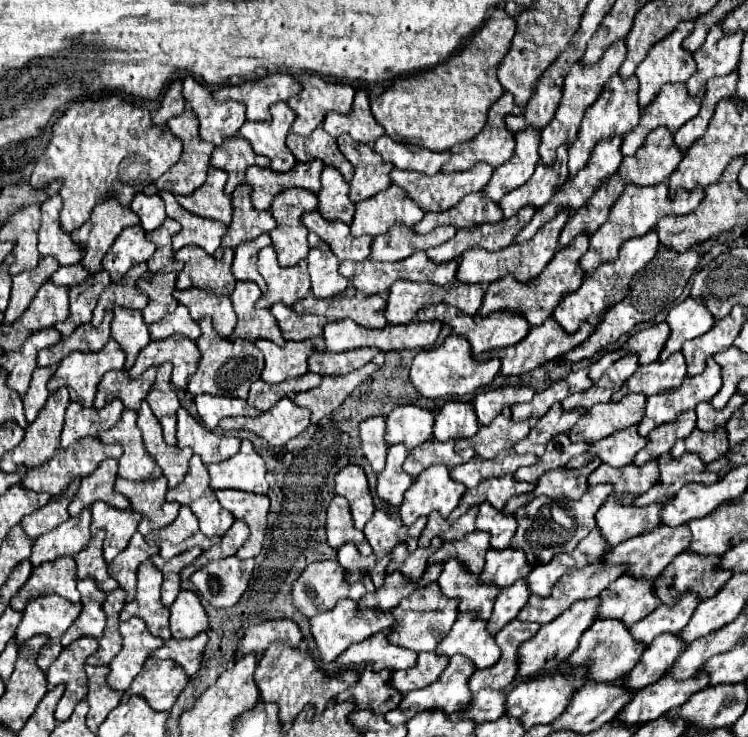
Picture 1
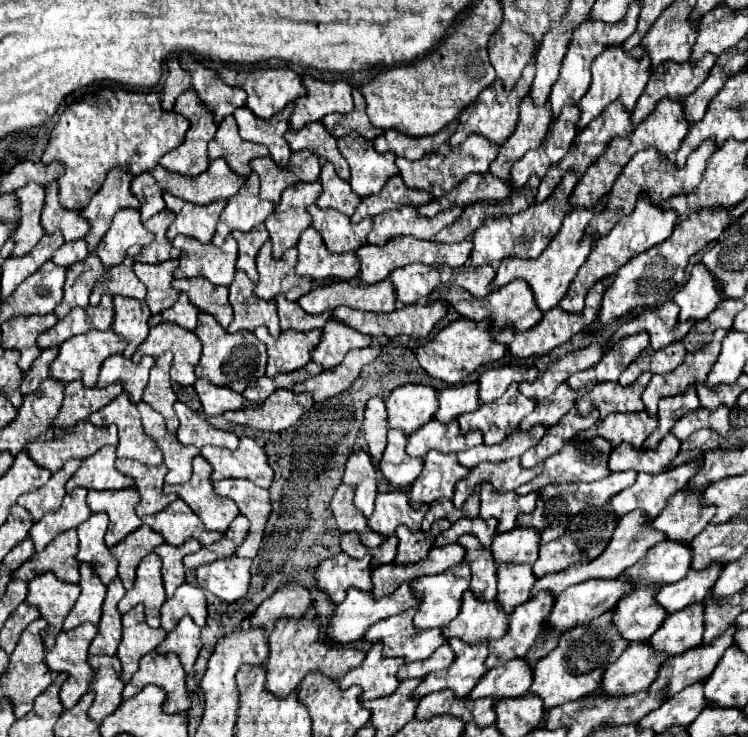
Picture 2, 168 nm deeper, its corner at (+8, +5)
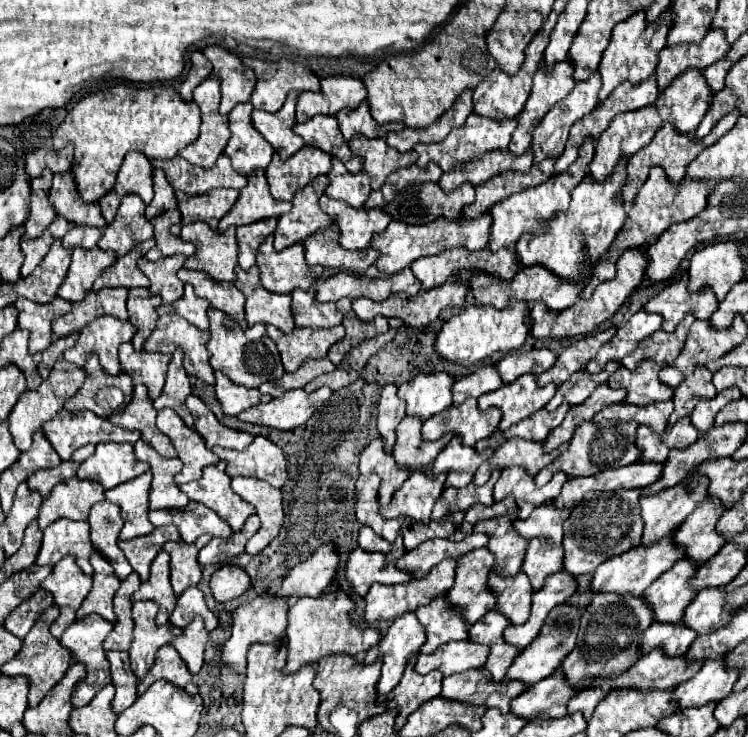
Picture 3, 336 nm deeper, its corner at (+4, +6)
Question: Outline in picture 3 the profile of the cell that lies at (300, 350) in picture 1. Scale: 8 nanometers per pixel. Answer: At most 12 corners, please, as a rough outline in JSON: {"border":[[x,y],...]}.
{"border":[[266,326],[286,372],[306,358],[324,358],[344,338],[344,326],[284,334]]}

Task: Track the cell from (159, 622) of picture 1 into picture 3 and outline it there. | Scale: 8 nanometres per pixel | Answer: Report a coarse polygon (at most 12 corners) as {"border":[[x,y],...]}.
{"border":[[168,552],[152,562],[150,580],[134,592],[136,600],[160,604],[158,624],[168,624],[176,606],[170,586]]}

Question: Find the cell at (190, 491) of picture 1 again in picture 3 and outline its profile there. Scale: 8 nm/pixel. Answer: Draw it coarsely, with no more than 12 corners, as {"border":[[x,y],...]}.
{"border":[[226,464],[180,490],[238,532],[256,514],[232,488]]}

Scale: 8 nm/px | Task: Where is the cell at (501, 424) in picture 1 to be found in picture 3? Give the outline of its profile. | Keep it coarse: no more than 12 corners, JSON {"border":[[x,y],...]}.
{"border":[[534,374],[480,396],[482,410],[500,406],[498,428],[544,408],[556,394],[556,384],[542,388]]}

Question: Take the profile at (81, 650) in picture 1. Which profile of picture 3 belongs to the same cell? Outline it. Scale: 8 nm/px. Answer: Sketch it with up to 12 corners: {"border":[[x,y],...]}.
{"border":[[90,614],[62,634],[88,676],[78,684],[72,706],[90,704],[110,684],[102,648],[112,622]]}

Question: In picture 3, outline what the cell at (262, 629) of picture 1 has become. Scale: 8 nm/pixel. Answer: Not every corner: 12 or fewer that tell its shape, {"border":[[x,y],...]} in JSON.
{"border":[[322,544],[284,578],[278,598],[320,596],[338,568],[334,544]]}

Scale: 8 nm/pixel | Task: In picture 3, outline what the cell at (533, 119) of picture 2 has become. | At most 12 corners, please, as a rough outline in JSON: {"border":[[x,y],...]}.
{"border":[[572,66],[538,68],[508,150],[524,154],[532,130],[570,90]]}

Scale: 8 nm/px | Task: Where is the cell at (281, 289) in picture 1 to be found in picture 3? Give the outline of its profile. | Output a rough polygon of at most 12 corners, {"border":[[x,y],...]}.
{"border":[[304,244],[258,250],[262,286],[276,294],[310,288],[322,268],[306,264]]}

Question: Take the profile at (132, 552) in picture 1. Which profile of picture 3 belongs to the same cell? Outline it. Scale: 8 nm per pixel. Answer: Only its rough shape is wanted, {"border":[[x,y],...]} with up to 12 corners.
{"border":[[172,524],[146,536],[120,540],[134,572],[150,578],[152,560],[164,542],[180,540]]}

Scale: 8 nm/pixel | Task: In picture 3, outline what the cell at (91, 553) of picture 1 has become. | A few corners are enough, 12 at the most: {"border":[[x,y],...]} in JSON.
{"border":[[100,502],[90,510],[92,546],[124,580],[132,566],[118,548],[124,526],[120,506]]}

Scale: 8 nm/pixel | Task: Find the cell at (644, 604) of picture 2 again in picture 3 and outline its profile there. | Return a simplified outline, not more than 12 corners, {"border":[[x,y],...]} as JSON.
{"border":[[682,558],[646,588],[658,622],[676,624],[696,594]]}

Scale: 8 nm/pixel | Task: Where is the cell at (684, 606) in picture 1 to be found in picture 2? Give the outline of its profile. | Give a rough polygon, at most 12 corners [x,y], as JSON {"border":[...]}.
{"border":[[720,565],[688,571],[656,593],[658,605],[676,613],[706,599]]}

